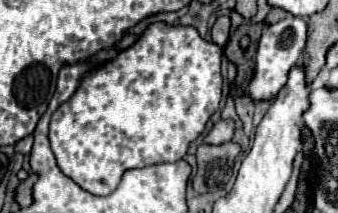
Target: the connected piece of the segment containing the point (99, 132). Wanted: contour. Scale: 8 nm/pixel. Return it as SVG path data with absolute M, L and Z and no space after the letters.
M149 24L143 34L109 62L81 76L77 92L51 116L49 140L57 164L65 176L95 196L111 194L121 176L133 168L181 160L189 144L205 130L221 102L221 54L223 50L199 36L195 26Z

